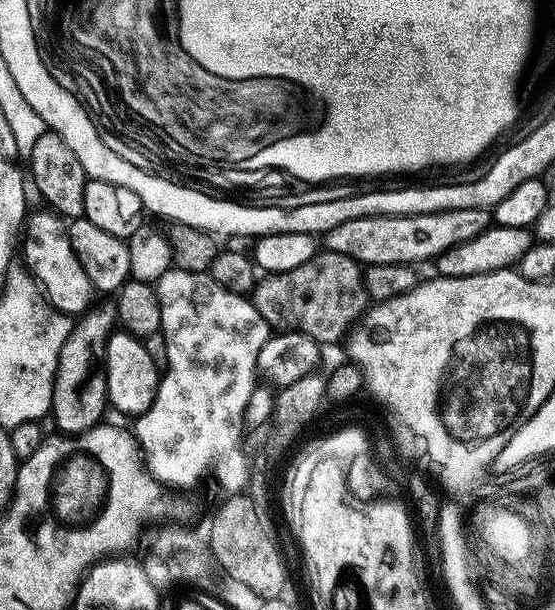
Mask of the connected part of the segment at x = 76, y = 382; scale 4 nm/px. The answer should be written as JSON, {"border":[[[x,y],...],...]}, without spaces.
{"border":[[[90,306],[74,322],[71,333],[59,353],[59,365],[53,382],[51,420],[58,432],[74,437],[84,434],[102,422],[101,414],[107,411],[107,385],[105,384],[105,346],[117,323],[116,306]]]}

